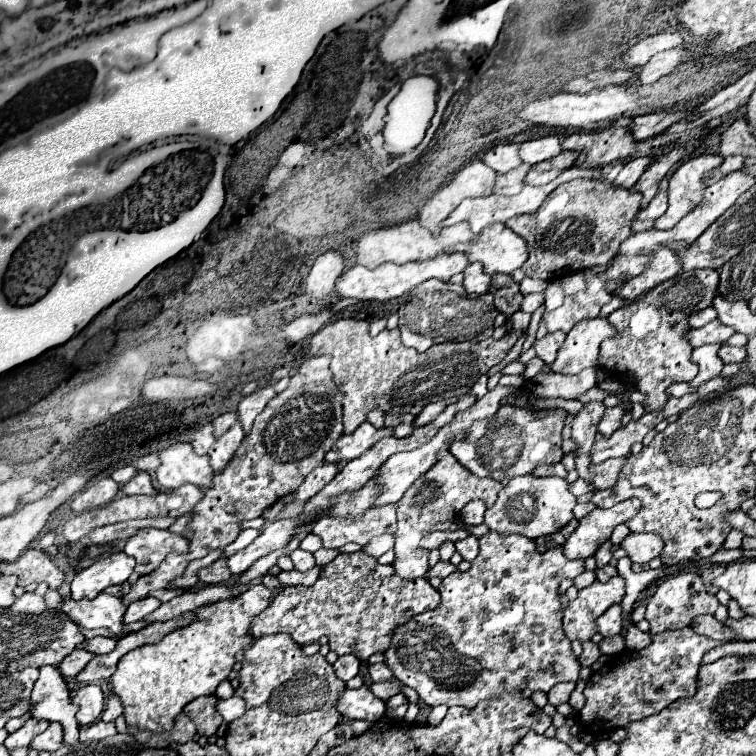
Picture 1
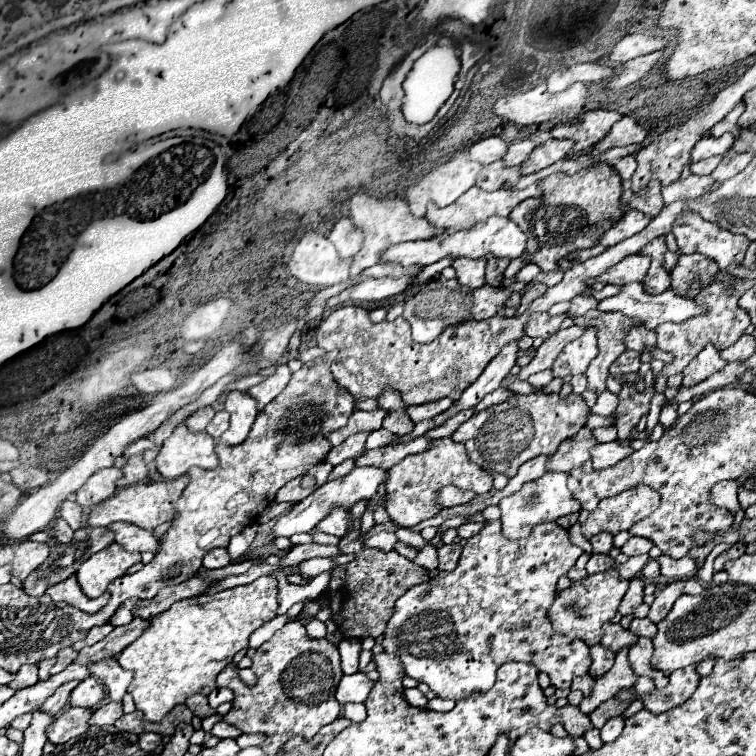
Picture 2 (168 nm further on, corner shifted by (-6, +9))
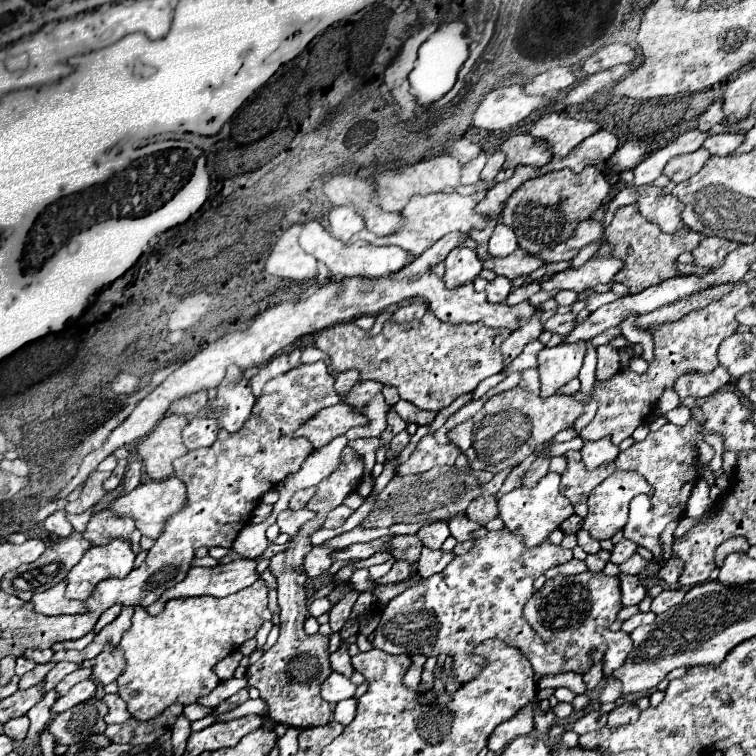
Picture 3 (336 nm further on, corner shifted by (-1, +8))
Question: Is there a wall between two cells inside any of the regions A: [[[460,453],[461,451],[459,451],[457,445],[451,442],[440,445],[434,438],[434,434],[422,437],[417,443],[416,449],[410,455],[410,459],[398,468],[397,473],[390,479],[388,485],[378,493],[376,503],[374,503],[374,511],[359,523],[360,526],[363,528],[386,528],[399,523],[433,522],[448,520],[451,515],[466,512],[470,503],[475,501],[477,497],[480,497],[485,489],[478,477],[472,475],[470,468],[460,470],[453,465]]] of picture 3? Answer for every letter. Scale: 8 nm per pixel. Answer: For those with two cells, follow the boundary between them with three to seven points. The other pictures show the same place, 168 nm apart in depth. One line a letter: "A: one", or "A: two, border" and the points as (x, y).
A: two, border (453, 465), (435, 465), (422, 472), (396, 475)

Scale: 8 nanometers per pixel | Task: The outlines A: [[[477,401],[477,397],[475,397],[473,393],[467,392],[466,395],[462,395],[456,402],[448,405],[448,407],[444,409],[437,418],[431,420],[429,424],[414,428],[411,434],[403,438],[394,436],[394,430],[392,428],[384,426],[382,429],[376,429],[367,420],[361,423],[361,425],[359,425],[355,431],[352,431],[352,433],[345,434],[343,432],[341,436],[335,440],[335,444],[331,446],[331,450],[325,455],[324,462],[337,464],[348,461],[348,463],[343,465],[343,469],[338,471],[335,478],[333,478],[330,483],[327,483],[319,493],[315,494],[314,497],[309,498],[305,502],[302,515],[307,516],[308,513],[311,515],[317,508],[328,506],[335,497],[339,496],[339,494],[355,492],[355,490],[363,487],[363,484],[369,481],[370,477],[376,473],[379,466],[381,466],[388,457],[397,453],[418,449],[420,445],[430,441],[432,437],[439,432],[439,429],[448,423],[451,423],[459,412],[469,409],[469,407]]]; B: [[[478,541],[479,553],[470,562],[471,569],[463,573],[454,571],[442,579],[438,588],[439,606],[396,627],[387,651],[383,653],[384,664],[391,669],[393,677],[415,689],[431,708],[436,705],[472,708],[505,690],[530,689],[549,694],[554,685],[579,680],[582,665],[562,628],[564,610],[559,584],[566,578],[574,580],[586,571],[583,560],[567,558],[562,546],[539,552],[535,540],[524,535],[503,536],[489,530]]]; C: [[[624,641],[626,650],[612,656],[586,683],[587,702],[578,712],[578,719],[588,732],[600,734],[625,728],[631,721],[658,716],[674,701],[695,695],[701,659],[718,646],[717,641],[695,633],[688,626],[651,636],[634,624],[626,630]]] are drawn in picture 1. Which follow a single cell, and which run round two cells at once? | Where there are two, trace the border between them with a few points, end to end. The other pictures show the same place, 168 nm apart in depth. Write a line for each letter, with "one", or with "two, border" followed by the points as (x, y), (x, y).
A: two, border (393, 436), (384, 436), (365, 452), (348, 462)
B: one
C: two, border (652, 636), (650, 642), (643, 648), (626, 650)

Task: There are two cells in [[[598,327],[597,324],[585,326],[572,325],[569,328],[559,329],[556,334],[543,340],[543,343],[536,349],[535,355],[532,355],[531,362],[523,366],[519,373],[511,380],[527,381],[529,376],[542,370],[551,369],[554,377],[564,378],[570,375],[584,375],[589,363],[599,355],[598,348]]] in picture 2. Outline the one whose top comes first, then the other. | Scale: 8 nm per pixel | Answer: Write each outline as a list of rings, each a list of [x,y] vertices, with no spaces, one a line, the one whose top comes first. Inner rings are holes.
[[[597,324],[585,327],[583,335],[567,343],[562,352],[553,361],[551,370],[554,377],[564,378],[570,375],[584,375],[589,363],[599,355]]]
[[[572,325],[569,328],[559,329],[556,334],[543,340],[543,343],[536,349],[535,355],[532,355],[531,362],[523,366],[519,373],[511,380],[527,381],[529,376],[542,370],[551,369],[553,361],[562,352],[564,346],[571,341],[580,338],[583,335],[585,326]]]

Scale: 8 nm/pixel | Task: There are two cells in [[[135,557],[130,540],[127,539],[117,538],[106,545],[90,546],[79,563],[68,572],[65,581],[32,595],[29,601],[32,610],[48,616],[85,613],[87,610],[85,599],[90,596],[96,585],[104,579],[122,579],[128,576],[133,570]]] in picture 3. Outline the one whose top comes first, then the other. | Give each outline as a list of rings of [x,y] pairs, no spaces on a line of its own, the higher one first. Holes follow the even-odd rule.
[[[117,538],[106,545],[90,546],[66,576],[65,597],[85,601],[104,579],[128,576],[133,570],[135,557],[127,539]]]
[[[60,581],[48,590],[41,590],[30,598],[32,610],[42,615],[56,616],[64,614],[85,613],[85,601],[71,600],[65,597],[66,583]]]

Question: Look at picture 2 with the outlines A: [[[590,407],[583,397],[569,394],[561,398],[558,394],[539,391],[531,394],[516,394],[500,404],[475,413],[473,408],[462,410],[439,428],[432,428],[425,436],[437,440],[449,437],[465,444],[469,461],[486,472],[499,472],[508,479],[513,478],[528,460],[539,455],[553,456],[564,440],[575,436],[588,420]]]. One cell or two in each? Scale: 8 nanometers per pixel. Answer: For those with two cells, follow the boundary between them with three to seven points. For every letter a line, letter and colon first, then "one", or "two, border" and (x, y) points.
A: two, border (474, 413), (461, 425), (450, 437)

